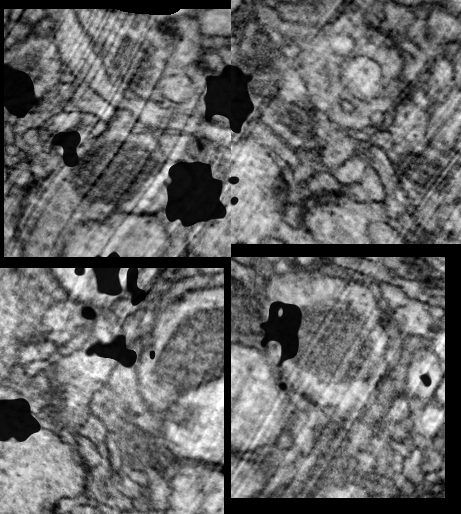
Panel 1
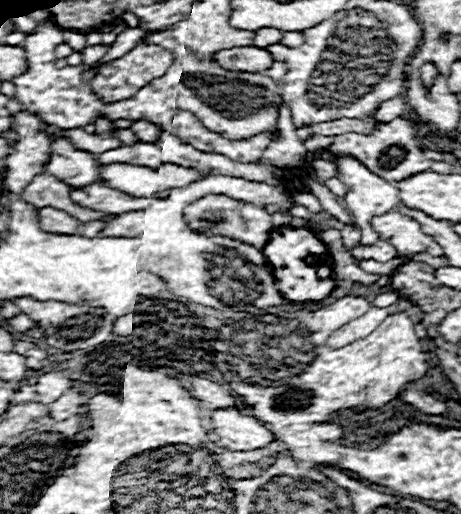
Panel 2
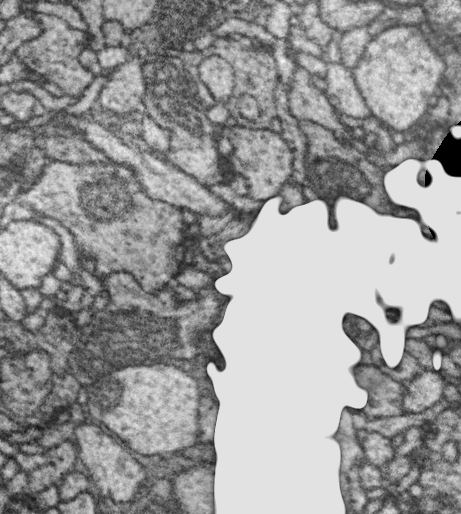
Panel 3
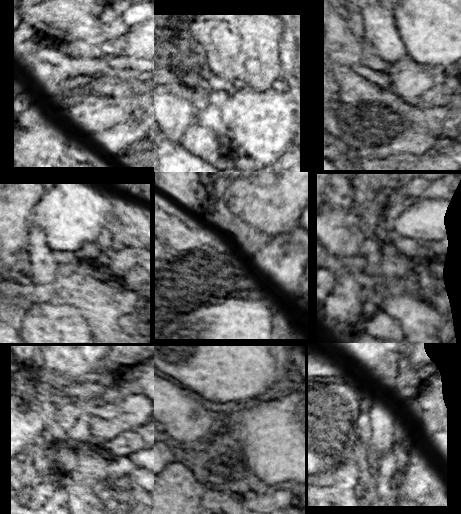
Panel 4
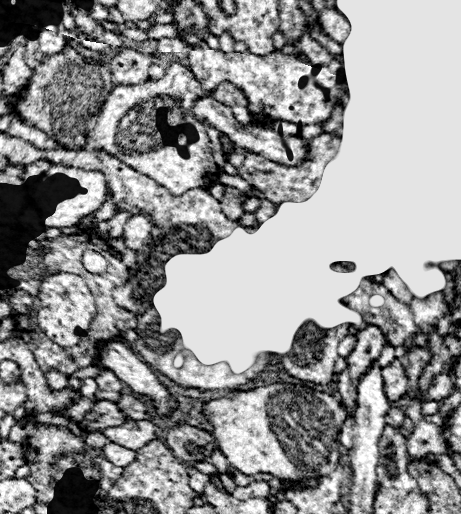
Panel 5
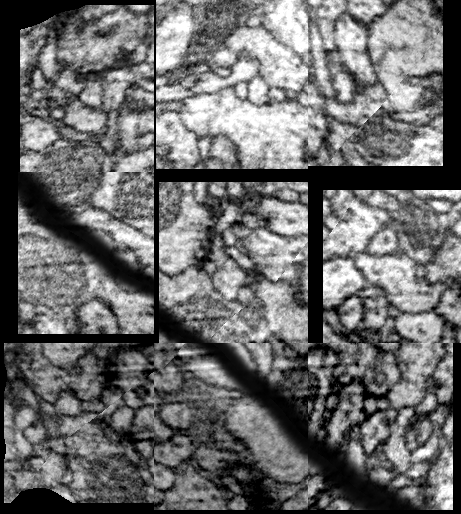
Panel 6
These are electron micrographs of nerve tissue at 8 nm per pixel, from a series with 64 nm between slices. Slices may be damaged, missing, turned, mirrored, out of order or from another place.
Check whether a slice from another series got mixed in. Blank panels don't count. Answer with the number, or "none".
2

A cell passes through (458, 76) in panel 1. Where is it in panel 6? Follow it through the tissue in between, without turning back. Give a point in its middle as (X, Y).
(366, 7)

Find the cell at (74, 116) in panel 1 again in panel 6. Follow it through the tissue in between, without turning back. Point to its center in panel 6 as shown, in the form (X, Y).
(38, 135)

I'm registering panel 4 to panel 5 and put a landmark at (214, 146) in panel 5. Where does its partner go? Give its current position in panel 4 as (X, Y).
(195, 186)

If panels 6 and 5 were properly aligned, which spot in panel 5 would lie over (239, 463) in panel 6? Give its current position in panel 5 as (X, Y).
(201, 446)

